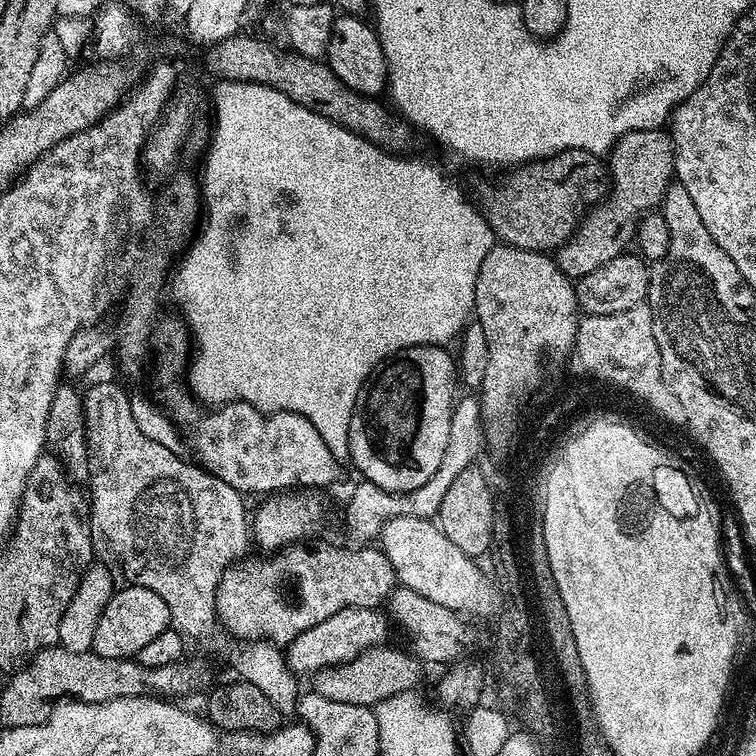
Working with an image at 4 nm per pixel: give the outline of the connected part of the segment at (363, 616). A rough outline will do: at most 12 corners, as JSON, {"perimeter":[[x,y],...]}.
{"perimeter":[[343,608],[286,645],[307,677],[385,643],[387,615]]}

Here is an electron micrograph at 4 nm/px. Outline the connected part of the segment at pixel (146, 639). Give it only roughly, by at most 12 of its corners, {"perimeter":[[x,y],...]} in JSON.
{"perimeter":[[154,590],[113,591],[92,651],[130,660],[172,624]]}

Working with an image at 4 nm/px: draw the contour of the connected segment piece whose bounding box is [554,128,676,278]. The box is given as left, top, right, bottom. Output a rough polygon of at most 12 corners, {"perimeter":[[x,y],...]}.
{"perimeter":[[659,128],[611,145],[610,195],[555,249],[566,277],[625,255],[673,183]]}

